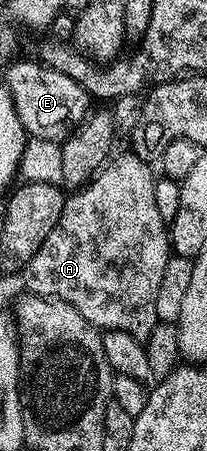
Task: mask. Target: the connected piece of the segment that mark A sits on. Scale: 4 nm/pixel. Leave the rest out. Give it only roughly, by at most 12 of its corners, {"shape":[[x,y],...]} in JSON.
{"shape":[[134,154],[65,198],[31,294],[143,341],[170,231]]}

